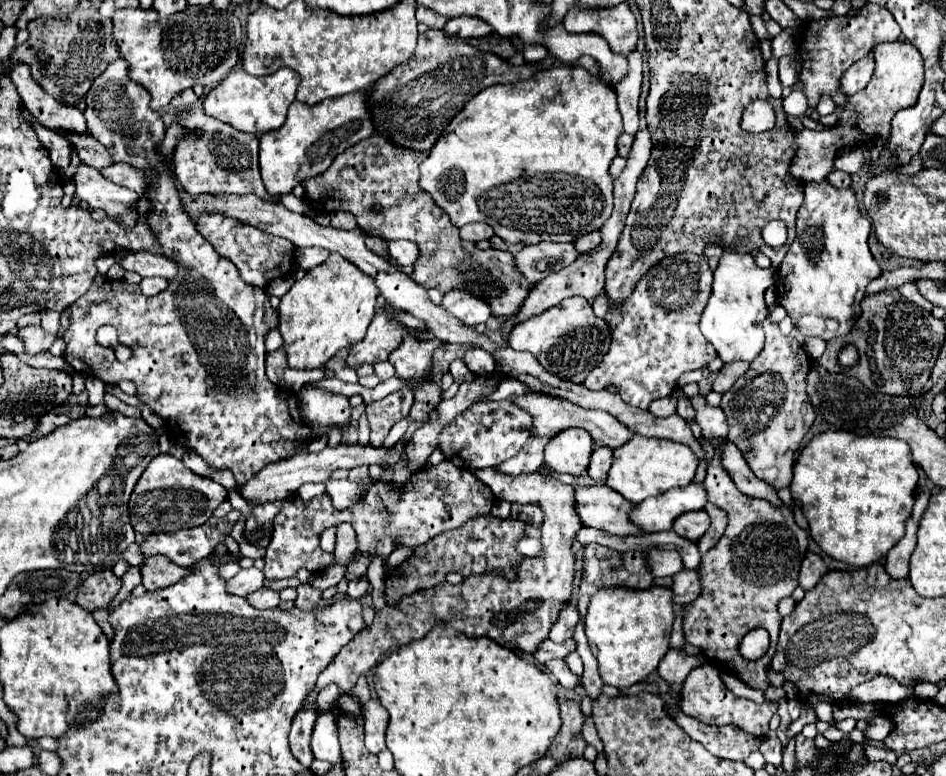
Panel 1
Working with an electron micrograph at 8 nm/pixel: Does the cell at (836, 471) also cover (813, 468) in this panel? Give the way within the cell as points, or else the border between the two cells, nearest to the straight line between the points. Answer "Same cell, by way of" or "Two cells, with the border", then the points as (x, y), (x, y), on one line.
Same cell, by way of (824, 462)

